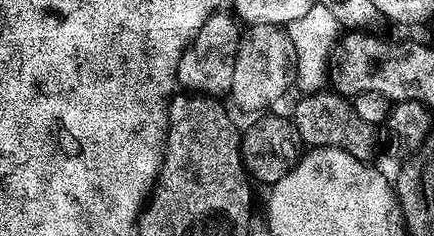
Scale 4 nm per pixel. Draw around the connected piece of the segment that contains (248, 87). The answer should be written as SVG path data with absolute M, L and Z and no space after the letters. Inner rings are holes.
M270 24L251 26L239 40L230 99L246 113L265 112L293 86L296 70L295 48L283 28Z

